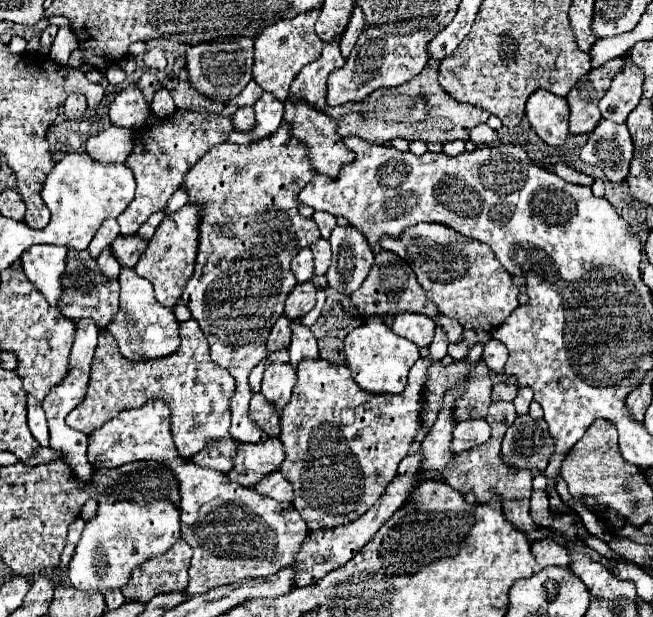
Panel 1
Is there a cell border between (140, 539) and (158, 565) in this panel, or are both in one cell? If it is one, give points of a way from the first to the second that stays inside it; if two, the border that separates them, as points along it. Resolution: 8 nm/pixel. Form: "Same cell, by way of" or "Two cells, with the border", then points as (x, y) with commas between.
Two cells, with the border (120, 589), (129, 581), (131, 572), (137, 566), (140, 566), (147, 558), (158, 556), (159, 554), (164, 554), (167, 550), (170, 550), (180, 539)

